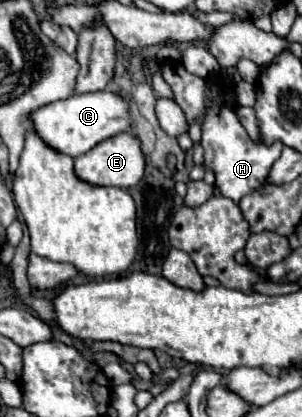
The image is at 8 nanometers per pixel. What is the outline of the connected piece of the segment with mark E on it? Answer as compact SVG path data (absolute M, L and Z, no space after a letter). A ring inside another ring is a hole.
M118 133L96 147L92 147L88 153L74 159L74 173L80 181L86 181L90 185L102 185L102 187L120 187L128 189L136 185L144 175L144 153L140 149L140 141L128 133Z

